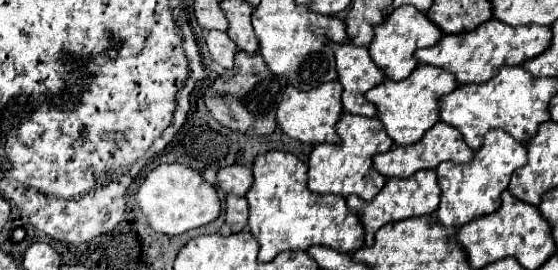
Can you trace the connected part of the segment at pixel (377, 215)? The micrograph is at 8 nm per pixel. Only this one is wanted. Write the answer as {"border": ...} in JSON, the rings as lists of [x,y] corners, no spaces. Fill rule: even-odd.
{"border":[[[423,169],[409,179],[389,179],[385,183],[383,191],[371,201],[365,201],[361,197],[351,195],[351,197],[347,197],[347,205],[349,205],[349,209],[353,209],[361,217],[361,223],[365,227],[365,245],[371,247],[375,241],[377,229],[381,229],[383,225],[387,225],[391,221],[401,221],[401,219],[433,213],[439,207],[439,197],[441,197],[441,189],[439,189],[435,171]]]}

